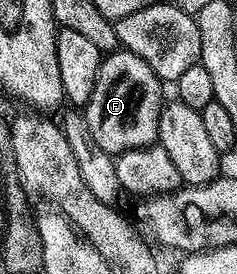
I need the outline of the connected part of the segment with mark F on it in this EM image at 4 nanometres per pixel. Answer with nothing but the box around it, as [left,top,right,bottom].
[84,51,164,155]

